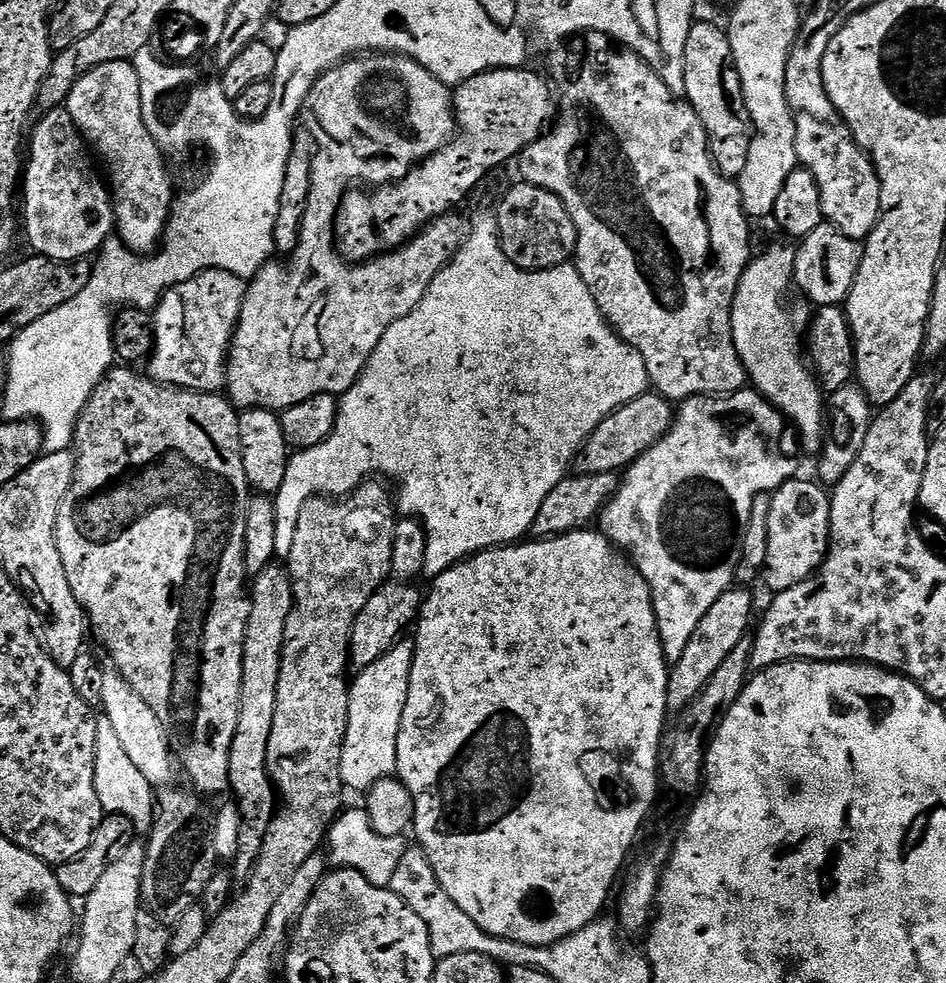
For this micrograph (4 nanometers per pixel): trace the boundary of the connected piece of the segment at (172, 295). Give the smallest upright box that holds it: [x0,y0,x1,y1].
[146,270,247,393]

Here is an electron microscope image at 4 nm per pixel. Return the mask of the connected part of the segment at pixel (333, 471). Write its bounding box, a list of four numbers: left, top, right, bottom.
[274,214,649,577]

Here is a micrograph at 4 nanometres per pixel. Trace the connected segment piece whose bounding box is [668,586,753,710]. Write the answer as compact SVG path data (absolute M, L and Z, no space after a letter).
M733 586L719 596L706 610L706 618L698 622L698 630L690 637L690 643L686 645L686 651L682 658L678 658L676 664L671 665L668 674L668 707L672 710L683 710L710 682L710 674L718 670L718 666L726 659L726 654L738 646L749 635L752 620L752 596L747 587Z

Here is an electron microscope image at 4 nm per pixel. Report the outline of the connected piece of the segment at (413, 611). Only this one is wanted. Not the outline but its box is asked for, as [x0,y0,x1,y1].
[348,582,422,669]

